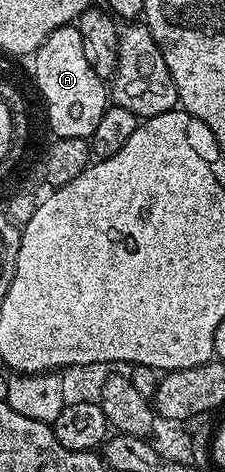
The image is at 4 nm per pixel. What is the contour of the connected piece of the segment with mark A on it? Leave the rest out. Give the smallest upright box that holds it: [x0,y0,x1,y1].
[33,24,108,138]

